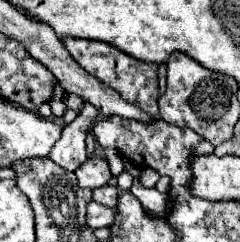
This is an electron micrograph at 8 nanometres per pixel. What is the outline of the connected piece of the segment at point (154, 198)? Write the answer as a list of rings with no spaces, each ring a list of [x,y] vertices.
[[[122,160],[124,162],[124,170],[128,174],[134,176],[134,184],[132,184],[132,194],[138,196],[138,200],[144,204],[144,210],[152,216],[166,216],[166,208],[168,208],[168,194],[162,194],[158,192],[156,188],[144,188],[140,184],[140,168],[136,168],[134,164],[128,164],[128,160]]]

